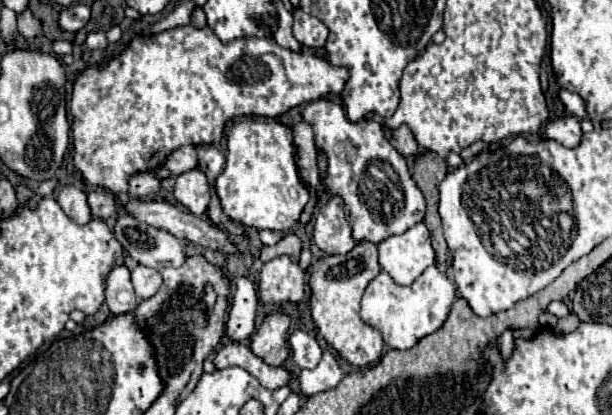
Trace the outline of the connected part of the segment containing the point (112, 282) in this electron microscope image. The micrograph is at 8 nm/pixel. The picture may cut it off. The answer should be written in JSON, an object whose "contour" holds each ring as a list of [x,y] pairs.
{"contour":[[[117,265],[107,277],[105,303],[109,305],[111,315],[121,315],[135,309],[135,293],[129,275],[131,271],[125,265]]]}

